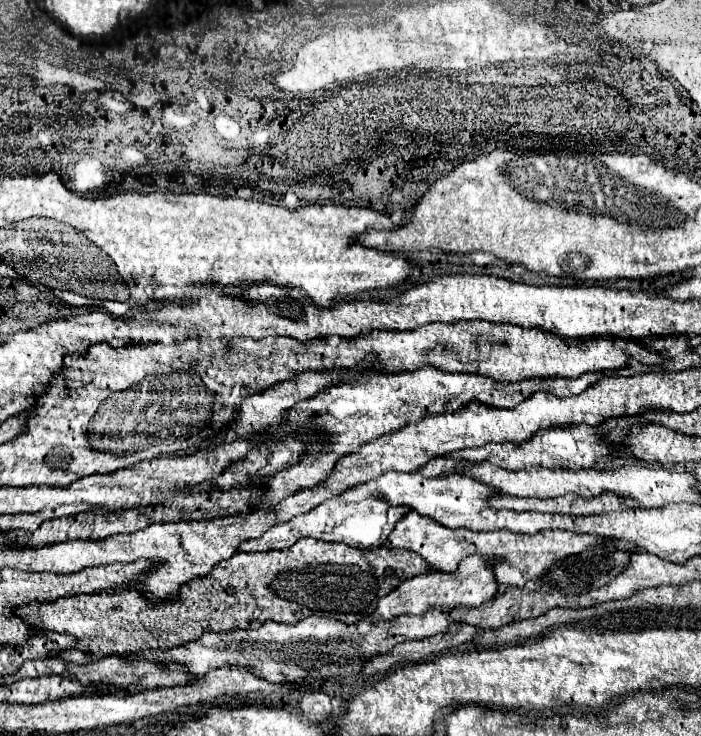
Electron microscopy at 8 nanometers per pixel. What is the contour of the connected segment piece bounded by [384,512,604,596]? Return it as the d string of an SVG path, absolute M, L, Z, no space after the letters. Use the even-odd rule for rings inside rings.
M408 512L396 524L396 528L390 532L384 546L412 550L412 552L420 554L434 570L442 570L442 572L456 572L462 558L480 554L480 556L488 558L488 562L492 566L492 572L494 572L494 578L498 584L496 596L502 596L502 592L506 588L522 588L526 582L538 578L542 572L546 572L546 568L550 568L558 560L562 560L570 554L580 554L588 546L598 544L600 540L604 540L604 538L574 534L574 532L566 532L566 530L542 530L534 536L514 534L510 530L480 530L480 532L474 532L468 528L452 530L452 528L444 528L442 524L438 524L436 520L432 520L428 516L420 516L418 512Z

